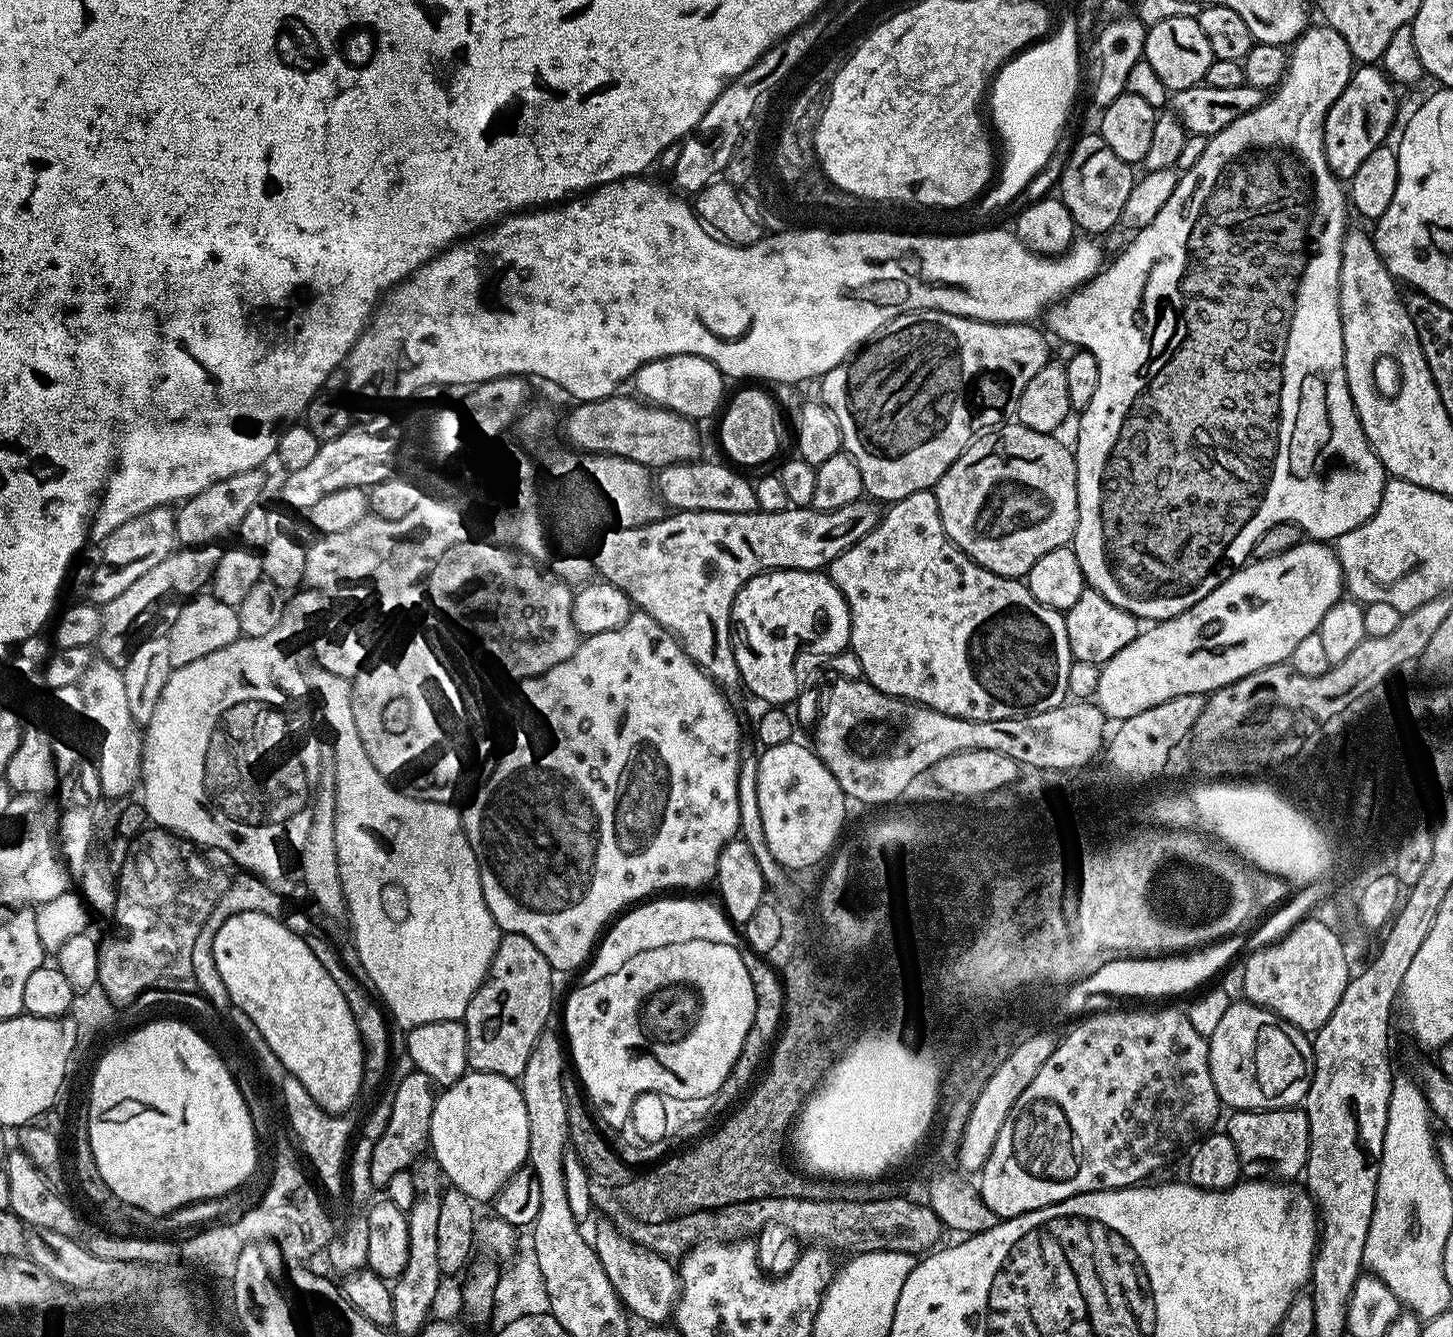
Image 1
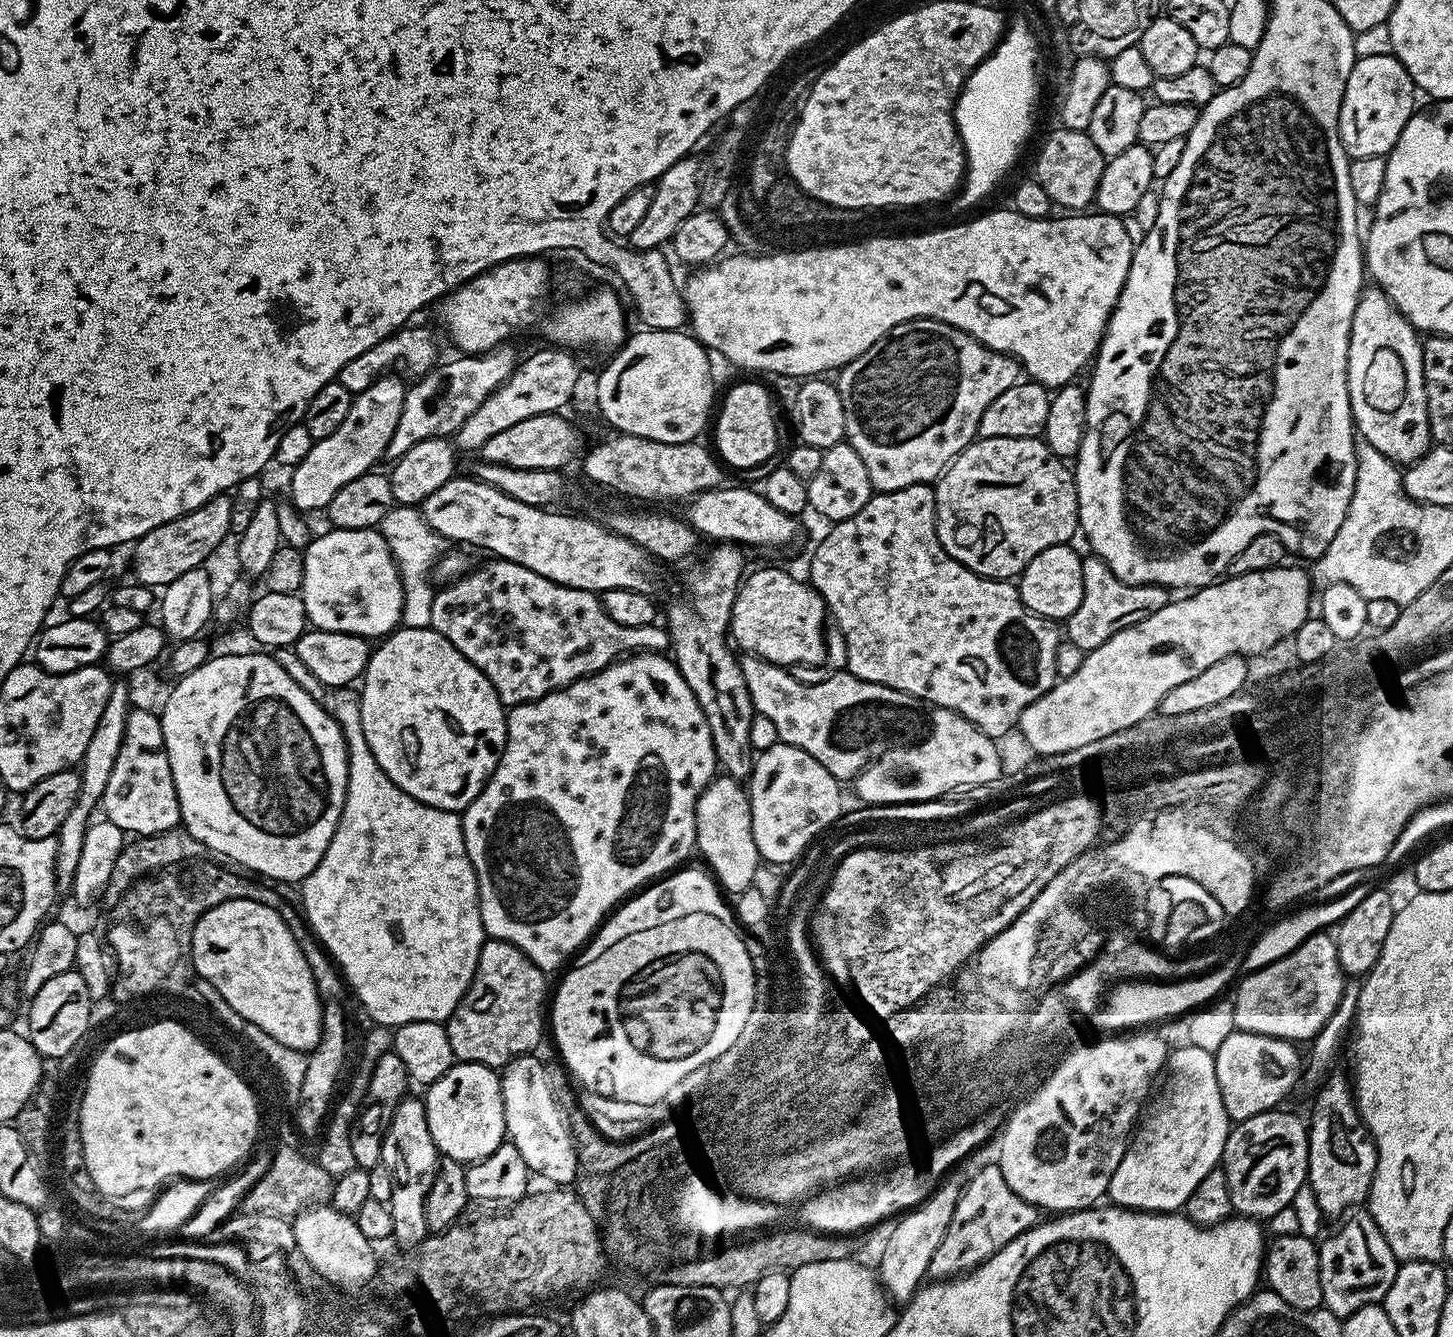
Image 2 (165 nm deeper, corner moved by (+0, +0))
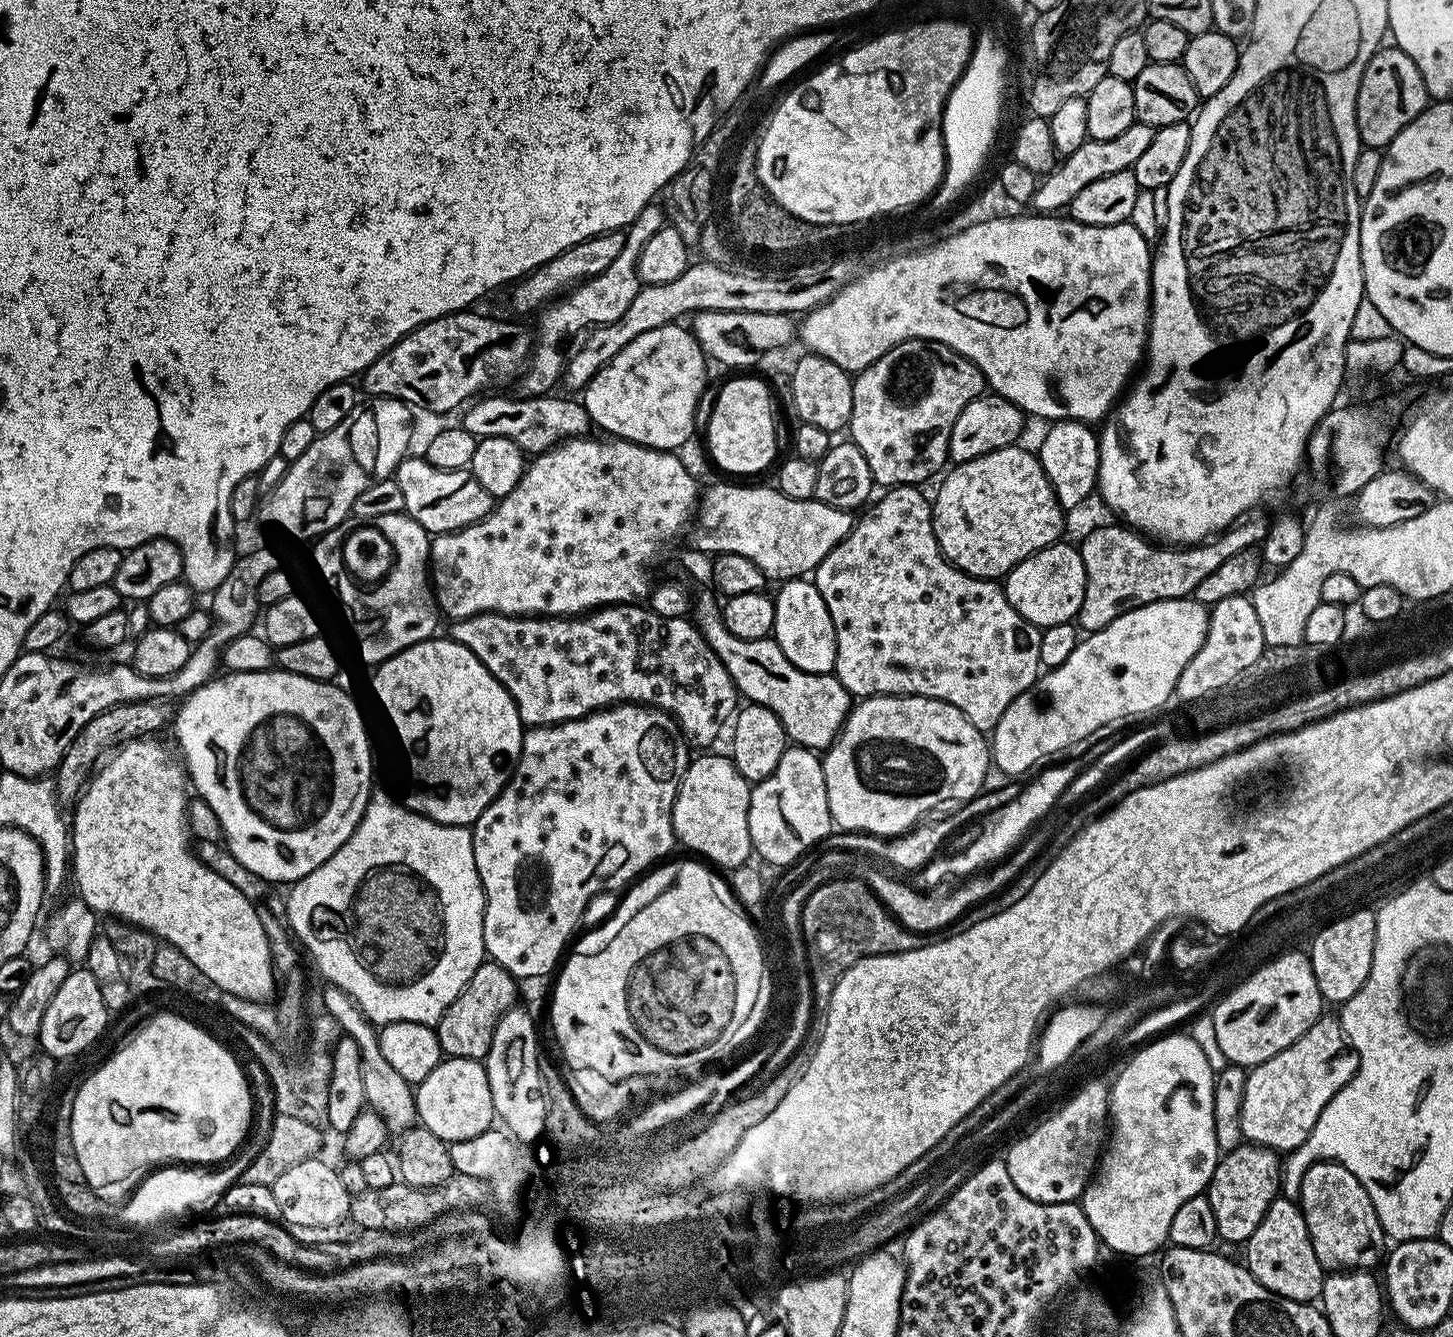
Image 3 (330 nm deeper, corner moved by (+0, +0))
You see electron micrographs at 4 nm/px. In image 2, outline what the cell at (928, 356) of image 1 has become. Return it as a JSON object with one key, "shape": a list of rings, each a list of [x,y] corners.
{"shape":[[[907,320],[906,323],[898,325],[894,332],[895,334],[889,334],[883,340],[874,342],[874,346],[870,346],[870,350],[866,350],[858,358],[854,358],[849,364],[844,365],[839,369],[837,376],[840,377],[835,377],[834,380],[842,398],[842,410],[846,410],[846,430],[844,431],[846,443],[854,446],[854,450],[858,450],[862,462],[866,462],[866,474],[870,474],[870,482],[876,492],[893,492],[902,490],[906,486],[932,484],[939,480],[944,469],[956,459],[958,453],[977,439],[982,414],[986,414],[986,406],[990,406],[990,402],[994,402],[994,398],[998,398],[998,394],[1010,390],[1010,386],[1014,386],[1022,376],[1019,360],[1009,356],[1006,352],[990,350],[985,344],[979,344],[970,334],[941,320]]]}

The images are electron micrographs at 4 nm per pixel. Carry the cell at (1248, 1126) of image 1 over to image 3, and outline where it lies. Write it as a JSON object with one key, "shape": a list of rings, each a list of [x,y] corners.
{"shape":[[[1242,1142],[1234,1150],[1223,1153],[1216,1161],[1206,1195],[1214,1210],[1216,1234],[1228,1244],[1243,1245],[1258,1230],[1258,1222],[1282,1192],[1282,1160],[1270,1148]]]}

